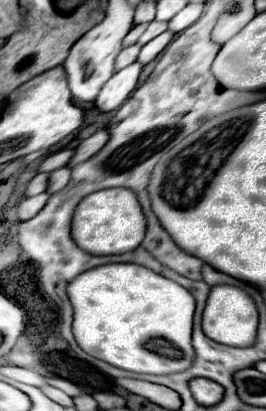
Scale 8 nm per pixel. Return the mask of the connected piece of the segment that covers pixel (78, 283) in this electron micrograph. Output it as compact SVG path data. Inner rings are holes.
M113 263L83 271L67 285L77 345L95 359L133 373L169 375L191 367L195 299L179 283L135 263Z

